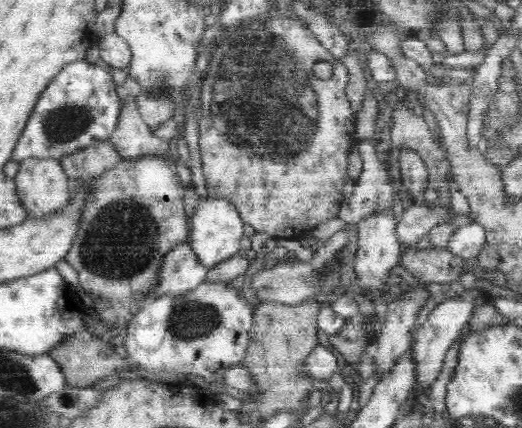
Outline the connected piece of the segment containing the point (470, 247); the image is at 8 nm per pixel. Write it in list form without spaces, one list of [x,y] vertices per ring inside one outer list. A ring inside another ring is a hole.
[[[478,222],[459,227],[451,236],[446,246],[450,252],[462,258],[464,262],[477,258],[486,243],[486,230]]]

